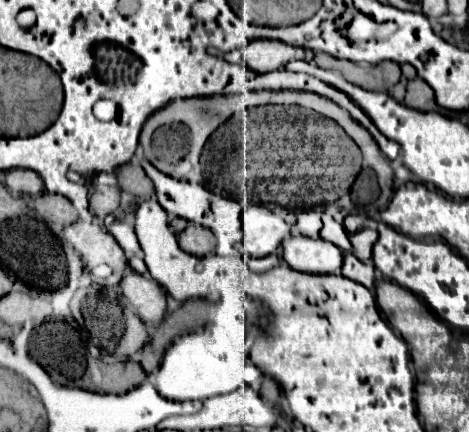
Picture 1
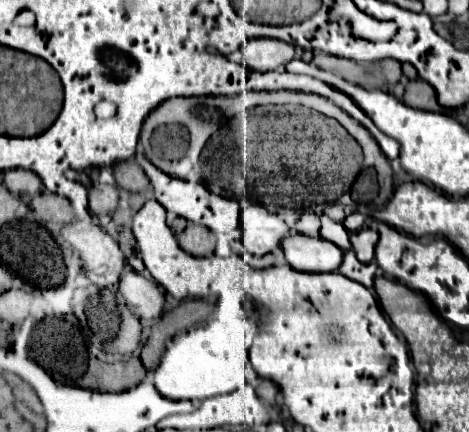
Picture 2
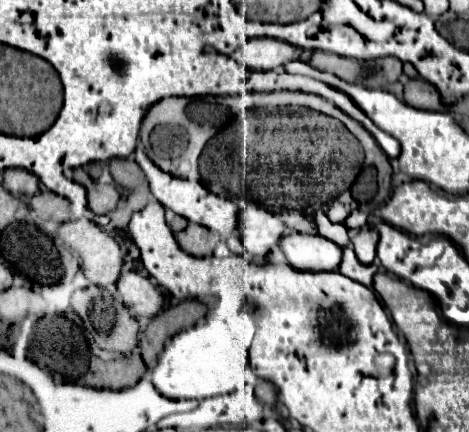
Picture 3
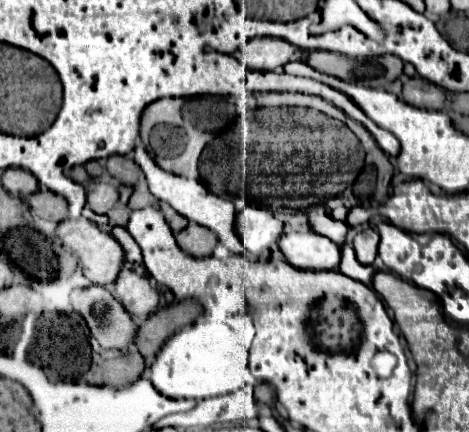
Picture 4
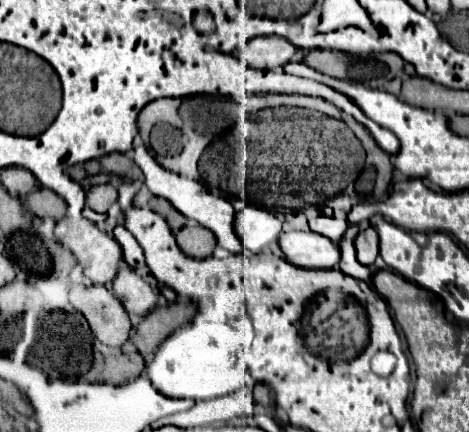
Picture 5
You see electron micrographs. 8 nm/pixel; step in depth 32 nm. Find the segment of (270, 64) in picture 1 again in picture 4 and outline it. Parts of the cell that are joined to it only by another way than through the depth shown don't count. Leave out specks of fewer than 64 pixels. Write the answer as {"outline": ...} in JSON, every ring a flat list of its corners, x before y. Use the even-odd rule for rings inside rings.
{"outline":[[252,38,244,42,238,50,240,62,248,70,276,70,278,66,284,66,290,62,292,54,296,52,296,46,288,44,280,38]]}

